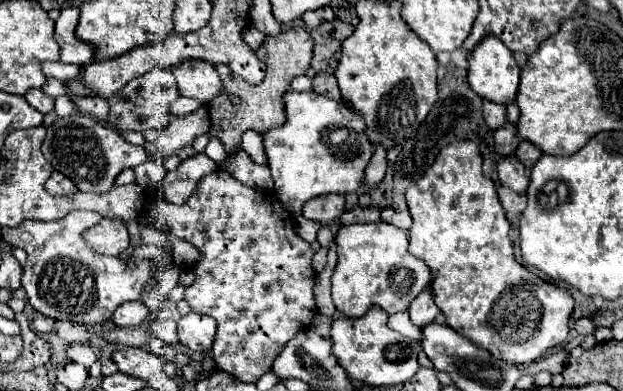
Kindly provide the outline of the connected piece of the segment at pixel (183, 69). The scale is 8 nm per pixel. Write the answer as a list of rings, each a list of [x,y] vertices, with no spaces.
[[[185,60],[173,70],[181,96],[195,98],[201,104],[209,104],[215,96],[221,94],[223,84],[215,66],[199,60]]]

